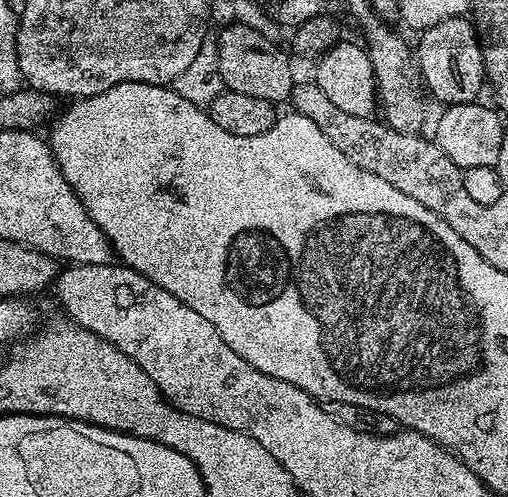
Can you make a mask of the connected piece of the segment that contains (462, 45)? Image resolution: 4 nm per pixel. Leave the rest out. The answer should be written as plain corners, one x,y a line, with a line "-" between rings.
467,16
442,19
442,23
434,23
434,27
423,30
419,37
420,42
414,45
414,58
427,92
431,96
433,93
444,107
476,101
486,80
481,40
473,22

